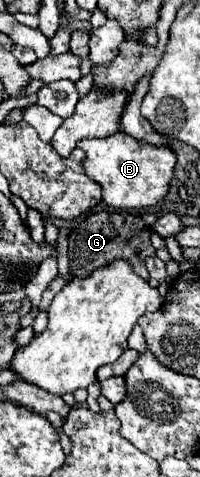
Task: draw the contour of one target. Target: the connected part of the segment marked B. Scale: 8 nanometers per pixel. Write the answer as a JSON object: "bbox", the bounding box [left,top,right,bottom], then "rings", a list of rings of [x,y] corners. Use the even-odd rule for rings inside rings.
{"bbox":[77,132,177,208],"rings":[[[123,132],[107,138],[81,140],[77,146],[85,152],[85,174],[103,188],[105,204],[113,208],[151,208],[169,192],[169,182],[177,160],[171,148],[157,148],[147,142],[133,140]]]}

